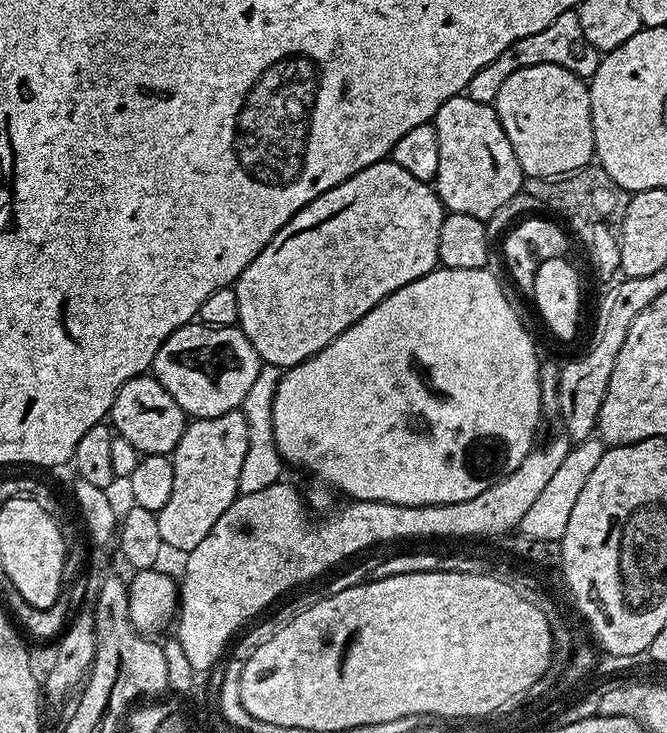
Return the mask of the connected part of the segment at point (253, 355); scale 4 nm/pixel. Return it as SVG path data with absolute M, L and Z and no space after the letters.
M193 322L162 342L150 372L189 417L207 418L237 411L261 367L256 347L239 326L218 328Z

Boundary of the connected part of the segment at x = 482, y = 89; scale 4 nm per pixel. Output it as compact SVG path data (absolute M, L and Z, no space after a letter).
M569 10L563 12L550 26L516 41L501 56L494 58L486 67L477 70L474 78L470 78L466 94L479 104L492 104L502 86L502 82L506 82L506 78L510 78L510 74L514 74L520 68L529 68L535 64L557 64L566 70L570 70L576 76L591 78L598 70L601 59L600 49L595 48L586 38L586 34L580 25L579 15L575 11Z

